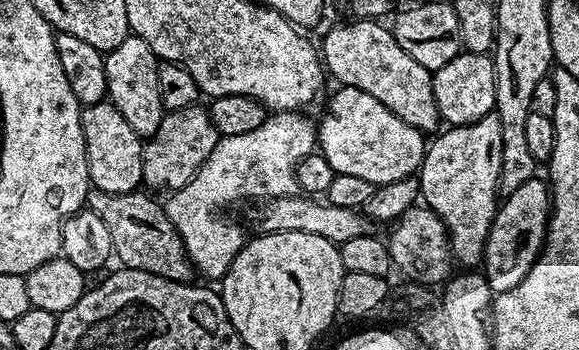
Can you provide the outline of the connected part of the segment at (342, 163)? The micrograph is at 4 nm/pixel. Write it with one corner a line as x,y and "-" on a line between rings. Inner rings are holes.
346,85
336,91
338,93
326,103
321,121
316,122
319,152
325,156
327,163
331,163
334,174
355,175
359,179
367,179
367,183
375,187
414,176
420,170
427,148
427,141
422,133
403,123
399,115
379,103
379,99
367,95
367,91
359,91
354,85

